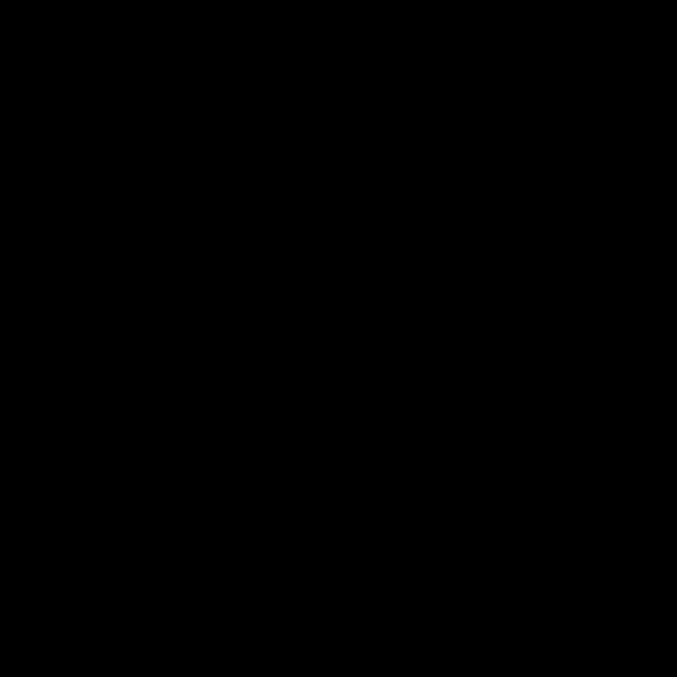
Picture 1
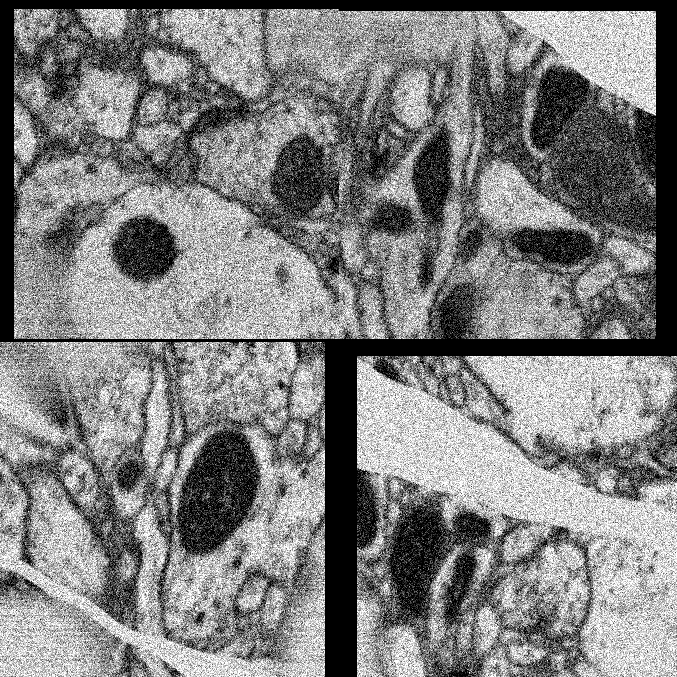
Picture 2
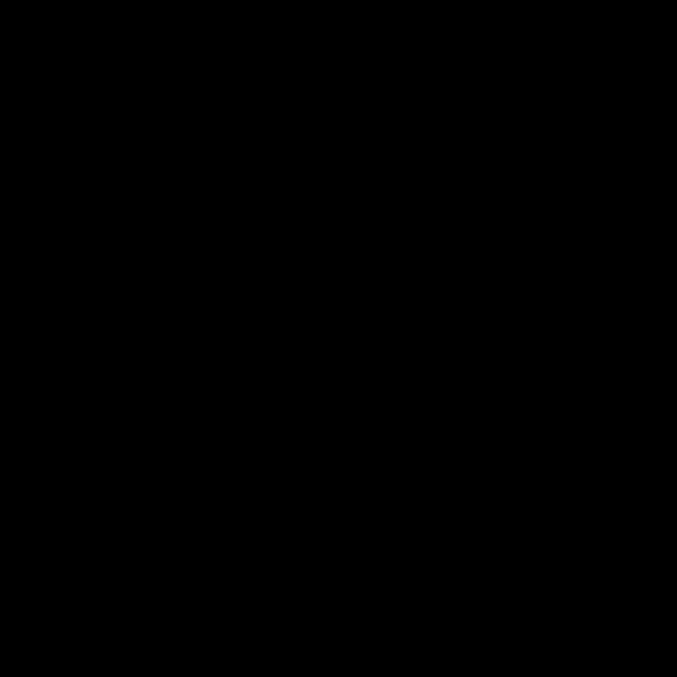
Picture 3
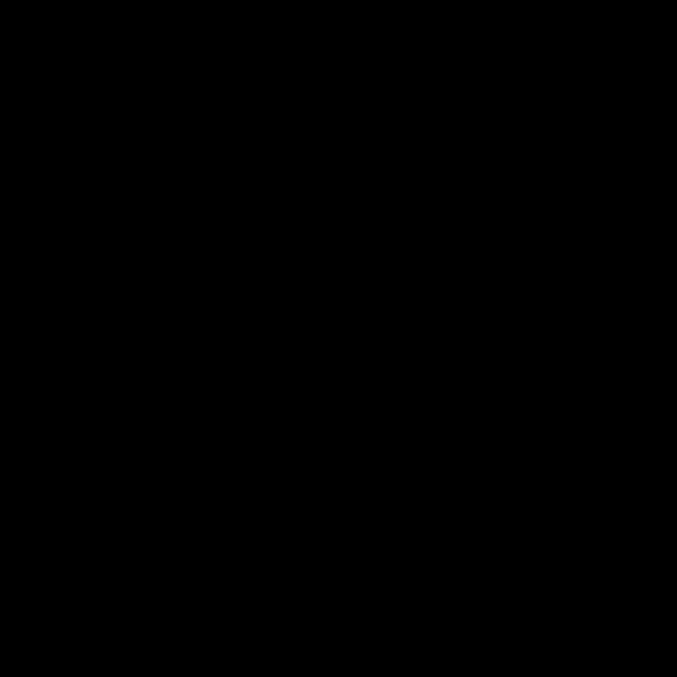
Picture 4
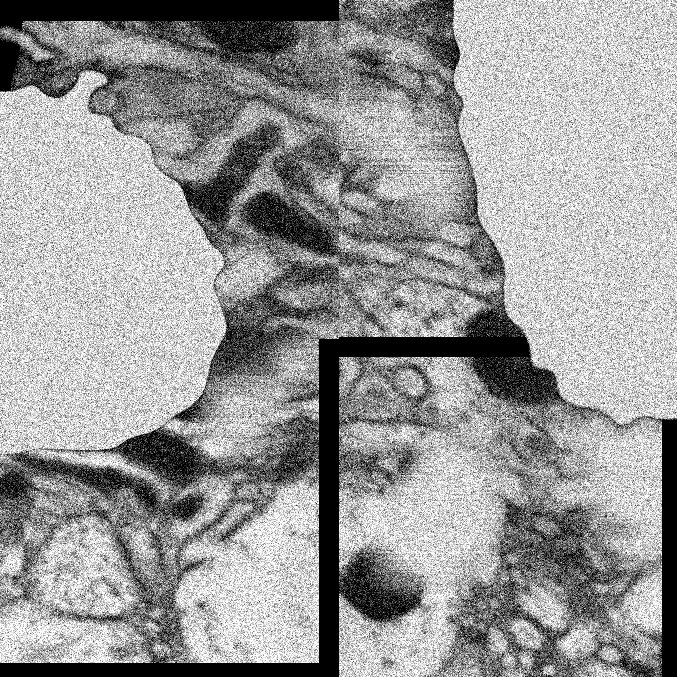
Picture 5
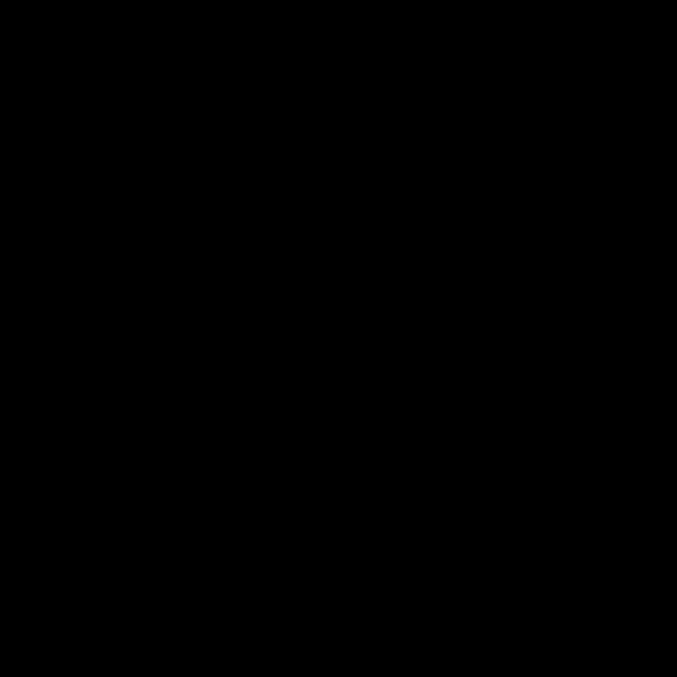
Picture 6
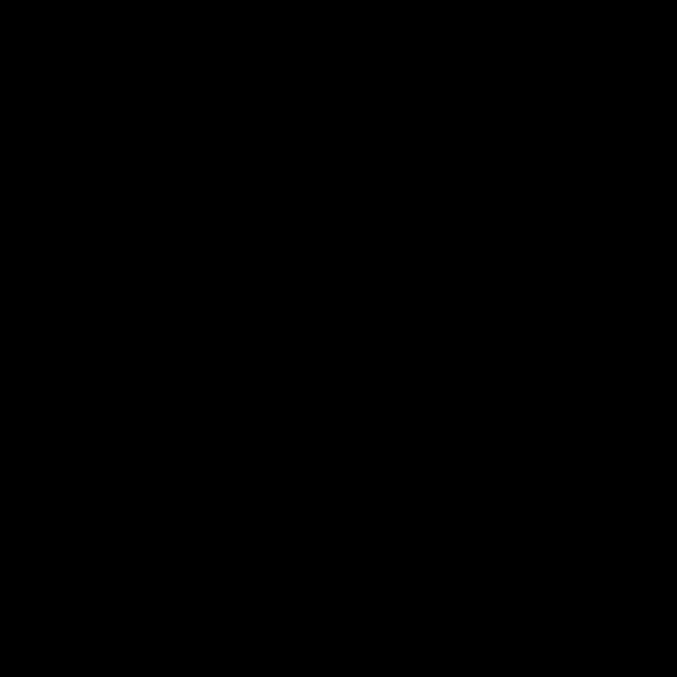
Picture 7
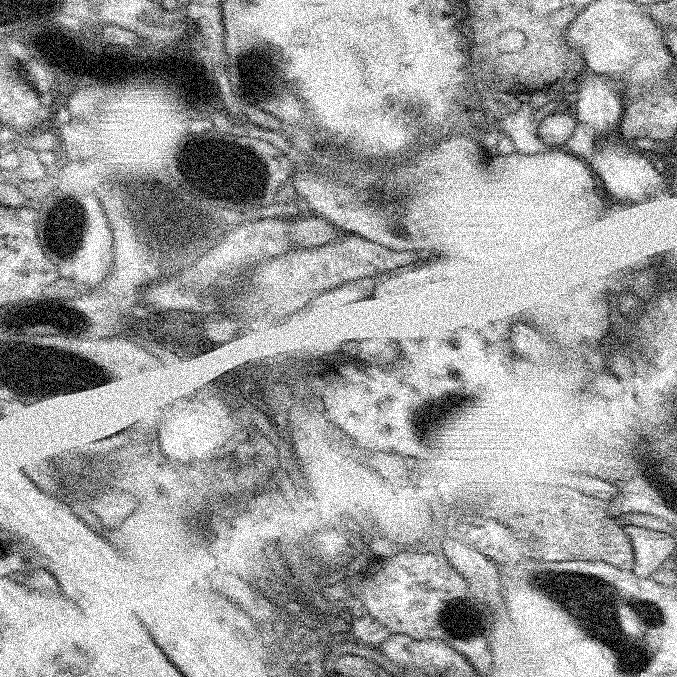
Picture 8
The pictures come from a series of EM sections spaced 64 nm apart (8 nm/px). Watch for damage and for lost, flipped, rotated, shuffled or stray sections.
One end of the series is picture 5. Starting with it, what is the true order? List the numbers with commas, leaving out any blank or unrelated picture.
5, 2, 8

